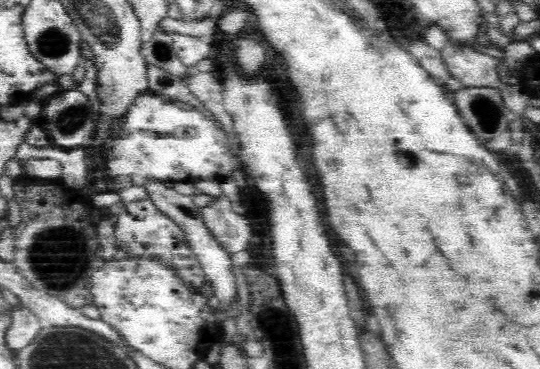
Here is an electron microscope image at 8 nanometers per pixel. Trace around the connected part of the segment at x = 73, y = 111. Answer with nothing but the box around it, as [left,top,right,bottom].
[40,86,96,149]

